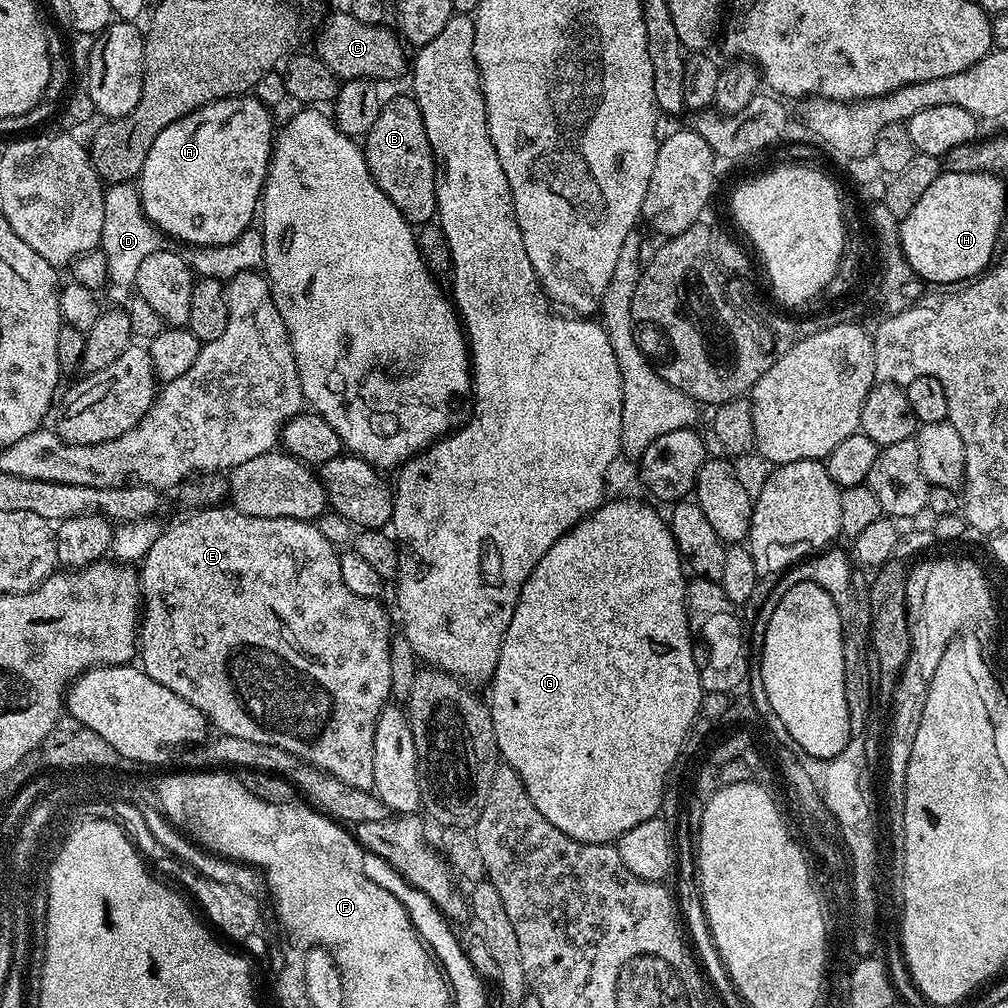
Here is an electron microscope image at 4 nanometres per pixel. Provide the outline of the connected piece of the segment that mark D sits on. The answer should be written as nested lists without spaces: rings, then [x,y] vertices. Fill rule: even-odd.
[[[135,183],[110,184],[104,189],[104,213],[102,214],[102,238],[99,251],[106,254],[108,283],[114,289],[135,285],[138,266],[150,254],[165,247],[166,237],[146,218],[140,201],[140,189]]]

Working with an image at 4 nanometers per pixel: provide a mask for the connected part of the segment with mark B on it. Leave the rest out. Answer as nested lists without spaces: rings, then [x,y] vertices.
[[[411,95],[396,96],[392,101],[385,103],[378,114],[378,122],[370,126],[367,136],[363,137],[362,147],[366,166],[374,178],[374,182],[398,206],[409,224],[413,226],[423,226],[436,216],[436,178],[438,169],[436,157],[432,154],[430,138],[426,138],[426,126],[422,122],[422,110],[418,110],[415,99]]]

